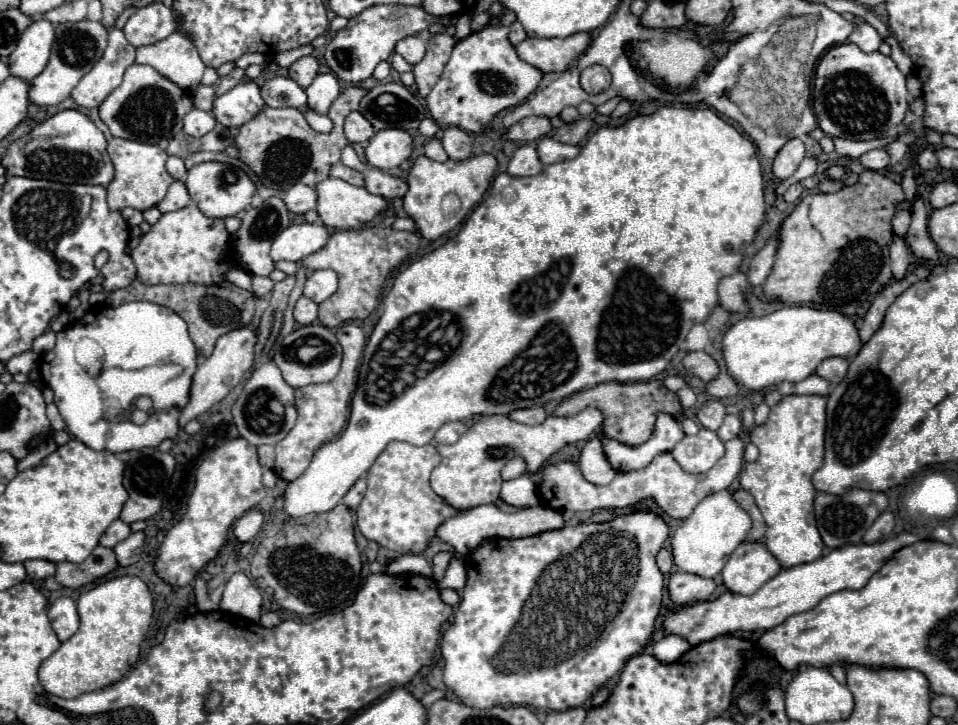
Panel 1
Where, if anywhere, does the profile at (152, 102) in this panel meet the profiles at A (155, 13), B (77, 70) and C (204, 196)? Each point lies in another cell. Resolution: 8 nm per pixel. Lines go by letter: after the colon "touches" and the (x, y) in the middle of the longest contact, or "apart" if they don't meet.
A: apart
B: apart
C: apart

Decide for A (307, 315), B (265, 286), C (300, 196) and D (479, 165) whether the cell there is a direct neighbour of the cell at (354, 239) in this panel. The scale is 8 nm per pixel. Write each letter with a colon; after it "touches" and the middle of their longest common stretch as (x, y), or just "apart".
A: touches (317, 313)
B: apart
C: apart
D: touches (419, 234)

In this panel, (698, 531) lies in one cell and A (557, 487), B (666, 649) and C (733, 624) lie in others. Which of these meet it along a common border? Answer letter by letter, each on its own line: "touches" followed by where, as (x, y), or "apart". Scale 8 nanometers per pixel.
A: touches (703, 499)
B: apart
C: apart

